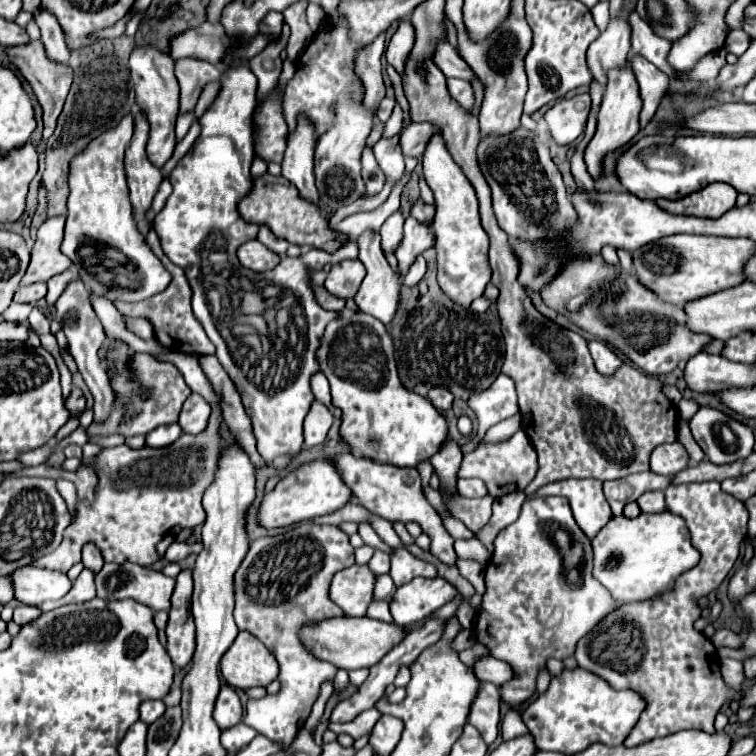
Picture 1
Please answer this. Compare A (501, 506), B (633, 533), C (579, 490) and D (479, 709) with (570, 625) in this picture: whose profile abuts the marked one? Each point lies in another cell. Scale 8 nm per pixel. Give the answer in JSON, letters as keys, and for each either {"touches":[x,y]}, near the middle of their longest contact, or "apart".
{"A":{"touches":[507,526]},"B":{"touches":[596,578]},"C":{"touches":[570,509]},"D":{"touches":[499,693]}}

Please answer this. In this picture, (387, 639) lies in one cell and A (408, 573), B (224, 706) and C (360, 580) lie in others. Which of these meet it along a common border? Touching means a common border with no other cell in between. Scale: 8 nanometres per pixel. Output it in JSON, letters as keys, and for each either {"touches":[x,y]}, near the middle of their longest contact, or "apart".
{"A":"apart","B":"apart","C":{"touches":[354,616]}}

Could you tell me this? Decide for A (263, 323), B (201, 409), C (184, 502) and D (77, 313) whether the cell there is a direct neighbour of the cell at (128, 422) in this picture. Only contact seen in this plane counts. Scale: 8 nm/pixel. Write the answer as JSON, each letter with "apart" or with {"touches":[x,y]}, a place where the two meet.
{"A":"apart","B":{"touches":[182,406]},"C":{"touches":[178,369]},"D":{"touches":[108,416]}}

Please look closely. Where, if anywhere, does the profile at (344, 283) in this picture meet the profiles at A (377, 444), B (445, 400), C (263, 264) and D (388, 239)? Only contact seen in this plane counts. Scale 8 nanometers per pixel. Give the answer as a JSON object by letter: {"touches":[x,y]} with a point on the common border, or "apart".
{"A":{"touches":[350,311]},"B":"apart","C":"apart","D":"apart"}

